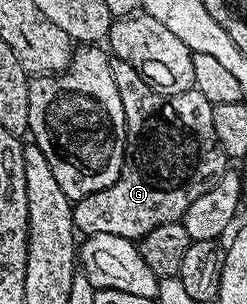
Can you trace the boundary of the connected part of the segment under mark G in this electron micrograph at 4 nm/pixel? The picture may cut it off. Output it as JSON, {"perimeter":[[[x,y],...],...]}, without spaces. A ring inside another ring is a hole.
{"perimeter":[[[112,59],[111,69],[125,110],[127,145],[123,148],[121,174],[113,186],[74,201],[71,213],[76,233],[84,237],[117,234],[117,238],[138,242],[149,234],[149,230],[157,230],[157,226],[180,223],[189,206],[222,178],[223,172],[229,168],[229,157],[217,142],[217,130],[213,130],[213,106],[205,94],[195,87],[172,96],[161,94],[137,74],[129,62]]]}

